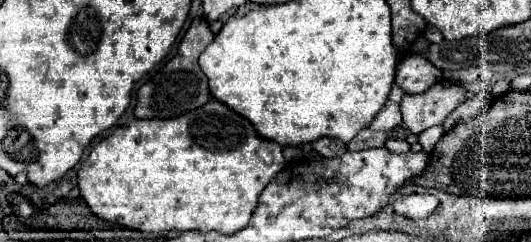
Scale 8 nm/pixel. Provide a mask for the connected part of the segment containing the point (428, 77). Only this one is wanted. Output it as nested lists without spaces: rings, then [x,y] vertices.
[[[408,55],[400,61],[398,73],[396,73],[396,85],[406,95],[424,93],[434,83],[442,79],[442,71],[436,69],[426,57],[422,55]]]

